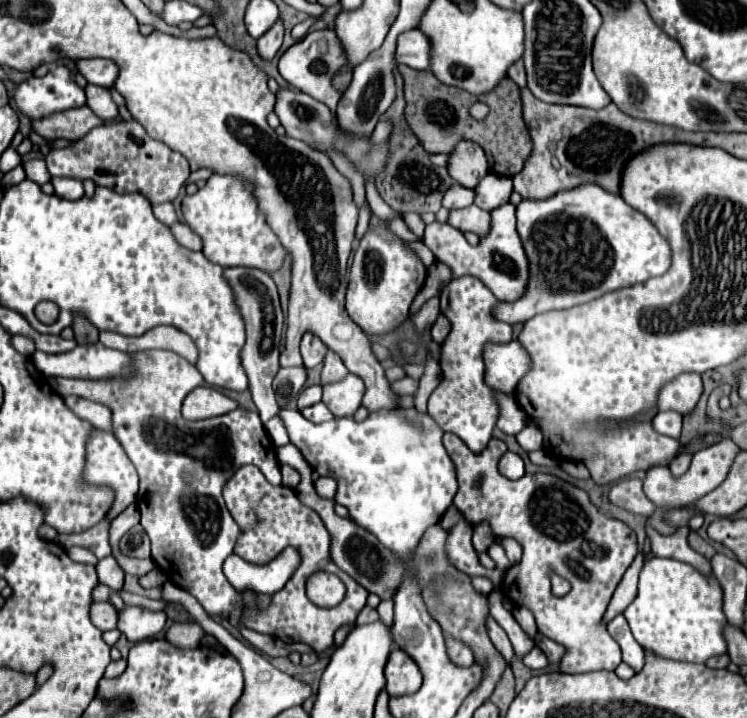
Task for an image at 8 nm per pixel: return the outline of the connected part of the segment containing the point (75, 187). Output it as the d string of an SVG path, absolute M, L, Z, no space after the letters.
M53 177L51 179L53 187L55 187L55 195L63 197L63 199L81 199L83 197L83 183L77 179L59 179Z

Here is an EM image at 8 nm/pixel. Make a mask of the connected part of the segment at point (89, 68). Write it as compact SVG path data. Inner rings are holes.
M109 59L77 61L77 71L87 79L87 83L99 87L111 87L117 79L117 65Z

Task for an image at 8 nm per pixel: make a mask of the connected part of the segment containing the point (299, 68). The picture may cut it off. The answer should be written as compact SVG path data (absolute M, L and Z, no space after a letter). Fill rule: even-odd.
M323 29L323 31L307 33L301 41L297 41L293 47L285 51L279 59L279 73L289 85L293 85L303 93L309 93L311 97L317 97L317 101L323 101L325 105L329 105L329 109L336 114L337 101L341 99L341 93L333 89L331 81L345 63L347 59L335 31Z

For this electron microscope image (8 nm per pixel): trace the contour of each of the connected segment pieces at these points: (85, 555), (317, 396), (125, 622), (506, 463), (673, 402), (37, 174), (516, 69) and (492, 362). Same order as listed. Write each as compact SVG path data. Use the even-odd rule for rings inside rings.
M71 547L71 549L69 549L69 557L71 557L73 561L79 561L79 563L91 563L91 565L97 563L97 557L95 557L91 551L83 549L83 547Z
M321 385L307 387L307 389L303 389L303 393L301 393L299 399L297 399L297 409L301 411L301 409L305 409L305 407L309 407L309 405L319 403L319 401L321 401Z
M125 605L117 615L117 629L131 641L143 641L155 637L165 627L163 611L149 611L141 605Z
M507 451L499 461L499 473L503 473L503 477L507 479L521 479L525 475L523 459L517 453Z
M679 375L659 391L659 409L673 409L681 415L689 415L701 397L699 375Z
M29 159L29 161L23 163L23 169L25 169L27 179L31 179L37 185L45 185L51 179L51 175L49 175L43 159Z
M519 59L517 63L513 63L509 67L509 73L507 73L519 87L525 87L527 81L525 81L525 69L523 69L523 59Z
M519 341L485 345L485 381L501 393L511 393L529 367L529 355Z

